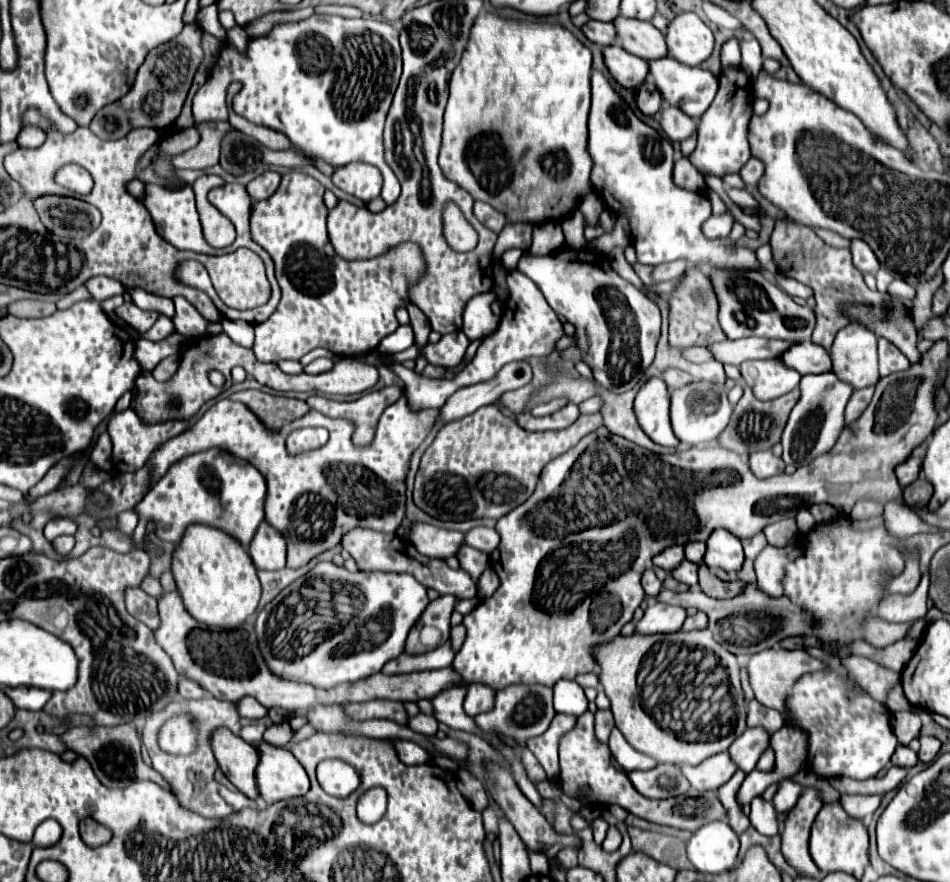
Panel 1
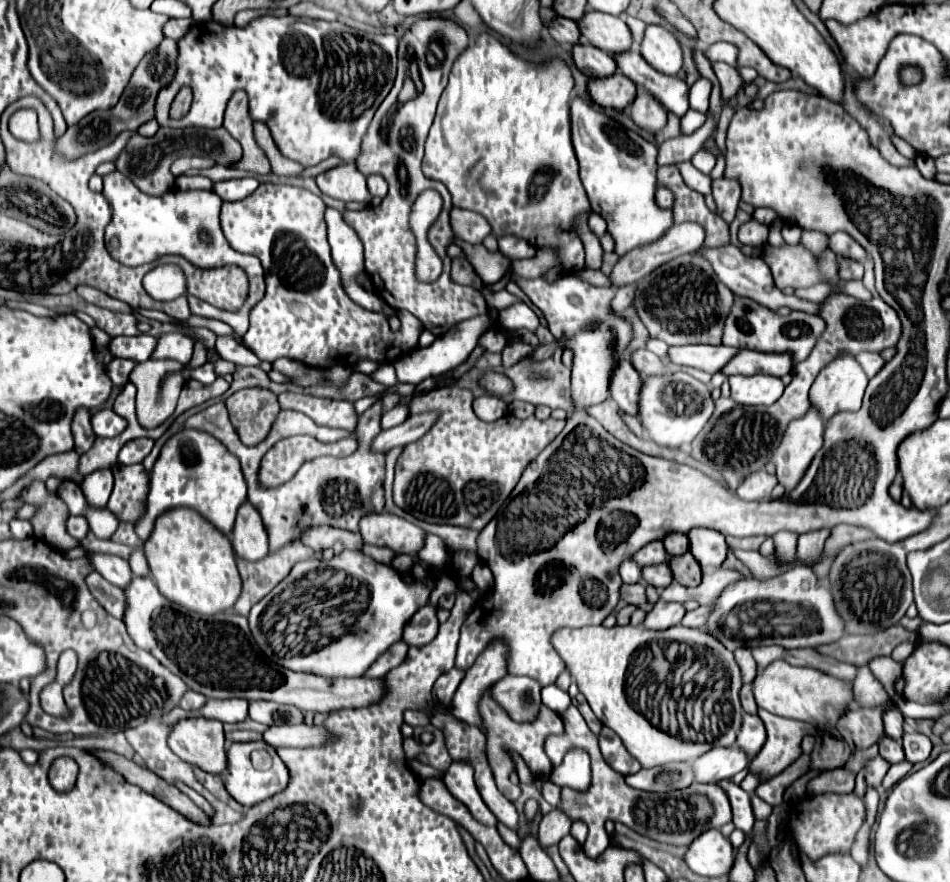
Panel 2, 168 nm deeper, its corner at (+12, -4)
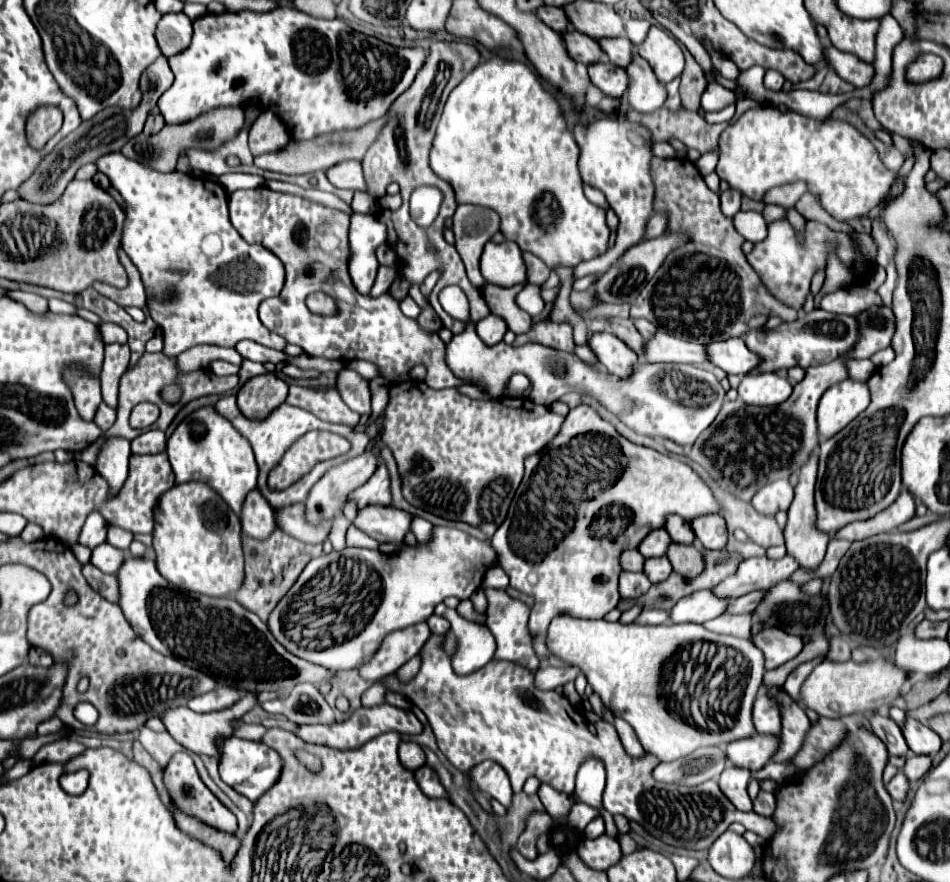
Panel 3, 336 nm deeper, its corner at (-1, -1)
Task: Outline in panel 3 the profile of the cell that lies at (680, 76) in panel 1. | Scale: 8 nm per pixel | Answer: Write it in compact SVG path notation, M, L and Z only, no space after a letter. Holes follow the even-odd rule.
M616 37L616 39L600 39L598 41L606 57L618 65L618 67L628 67L634 59L634 43L626 37Z

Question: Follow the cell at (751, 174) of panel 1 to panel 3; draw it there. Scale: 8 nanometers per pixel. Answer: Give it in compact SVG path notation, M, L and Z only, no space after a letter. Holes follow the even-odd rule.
M728 189L728 191L720 193L720 203L722 203L722 213L726 217L734 217L740 211L742 193L738 189Z

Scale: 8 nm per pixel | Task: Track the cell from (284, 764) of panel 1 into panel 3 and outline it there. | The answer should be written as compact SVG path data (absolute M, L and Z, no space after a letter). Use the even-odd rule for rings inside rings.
M230 737L230 739L222 739L220 741L220 777L226 785L230 785L234 791L238 791L240 795L248 797L252 803L256 799L260 799L260 795L264 795L272 785L276 785L276 779L280 779L280 771L282 771L284 761L280 759L280 755L264 745L262 741L248 741L248 739L238 739L238 737Z

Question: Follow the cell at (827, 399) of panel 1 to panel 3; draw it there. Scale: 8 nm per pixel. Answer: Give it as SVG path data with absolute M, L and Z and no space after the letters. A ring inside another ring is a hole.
M812 453L810 459L804 463L804 467L800 467L798 485L794 487L794 501L788 509L788 523L786 523L786 529L784 529L788 553L800 563L800 567L808 567L808 569L818 567L818 563L826 555L826 547L828 547L828 541L830 541L828 533L822 533L814 527L814 519L816 519L816 509L814 509L816 469L818 469L818 453Z

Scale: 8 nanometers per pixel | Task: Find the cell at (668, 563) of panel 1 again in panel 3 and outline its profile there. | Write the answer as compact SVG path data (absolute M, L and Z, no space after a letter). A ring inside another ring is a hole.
M656 529L656 531L652 531L652 533L640 543L638 551L640 551L646 559L650 559L650 557L664 557L670 543L672 543L672 539L670 539L668 531Z

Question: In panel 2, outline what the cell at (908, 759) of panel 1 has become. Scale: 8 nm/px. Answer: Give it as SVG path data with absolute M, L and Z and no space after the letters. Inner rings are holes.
M883 736L879 740L879 756L883 760L887 760L889 764L897 764L897 762L903 762L905 760L905 754L903 754L903 748L899 742L895 742L893 738L889 736Z

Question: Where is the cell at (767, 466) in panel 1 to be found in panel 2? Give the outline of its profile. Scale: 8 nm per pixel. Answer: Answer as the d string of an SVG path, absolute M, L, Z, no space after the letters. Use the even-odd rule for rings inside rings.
M759 470L755 474L751 474L751 478L747 478L739 488L737 488L737 496L747 500L747 502L757 502L763 498L769 498L773 488L777 486L777 478L767 474L765 470Z

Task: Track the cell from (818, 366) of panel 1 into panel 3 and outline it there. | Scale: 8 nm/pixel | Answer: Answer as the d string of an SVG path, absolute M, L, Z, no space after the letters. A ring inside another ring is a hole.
M738 337L710 343L708 357L716 367L724 369L728 375L746 375L762 363L762 357L750 351L746 343Z

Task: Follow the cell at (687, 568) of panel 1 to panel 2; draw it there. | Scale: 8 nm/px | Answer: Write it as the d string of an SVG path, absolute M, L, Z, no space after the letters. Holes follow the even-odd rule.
M663 562L663 564L655 564L655 566L645 566L641 570L641 576L647 584L655 586L657 590L669 586L673 582L673 574L671 574L671 568Z

